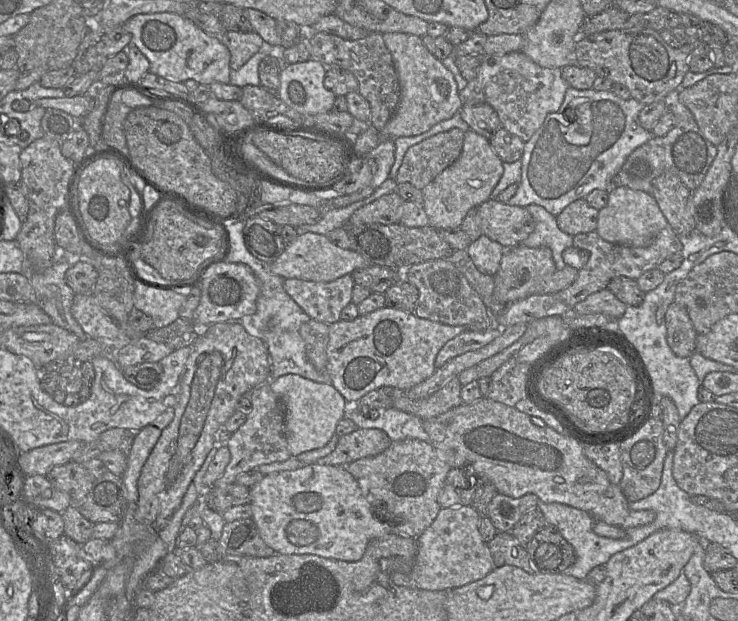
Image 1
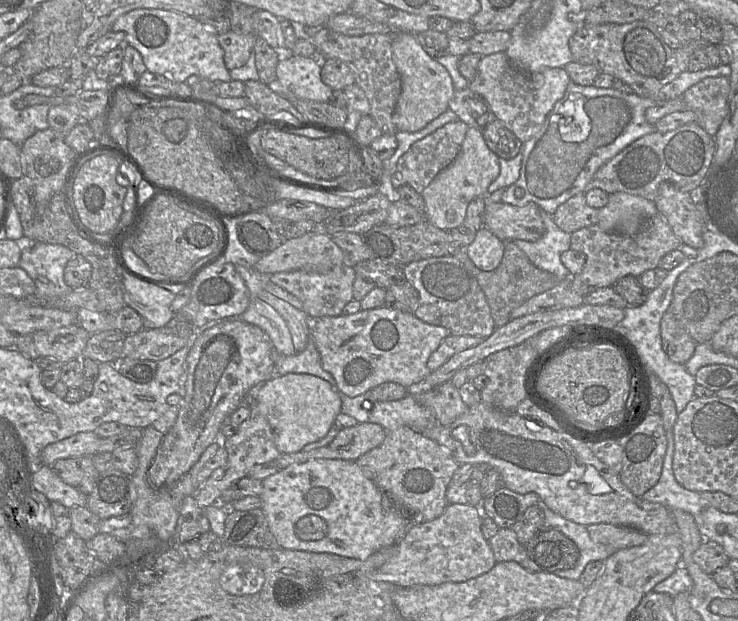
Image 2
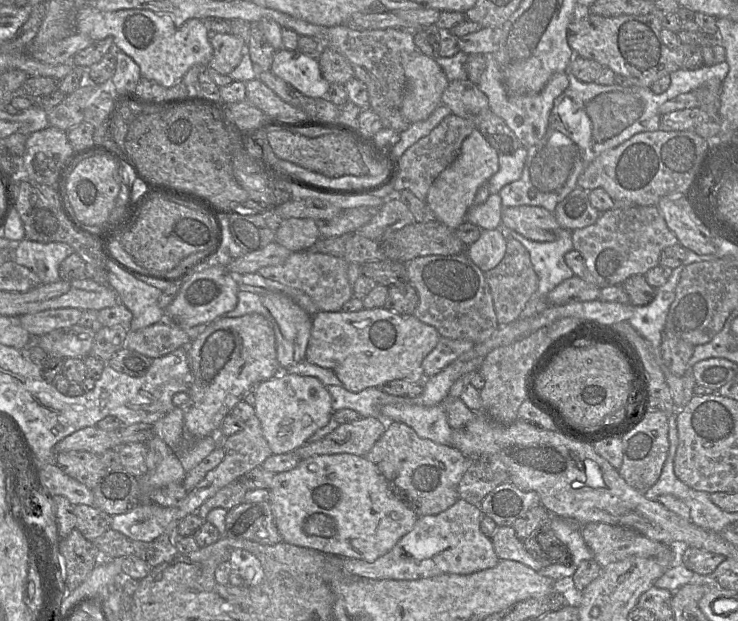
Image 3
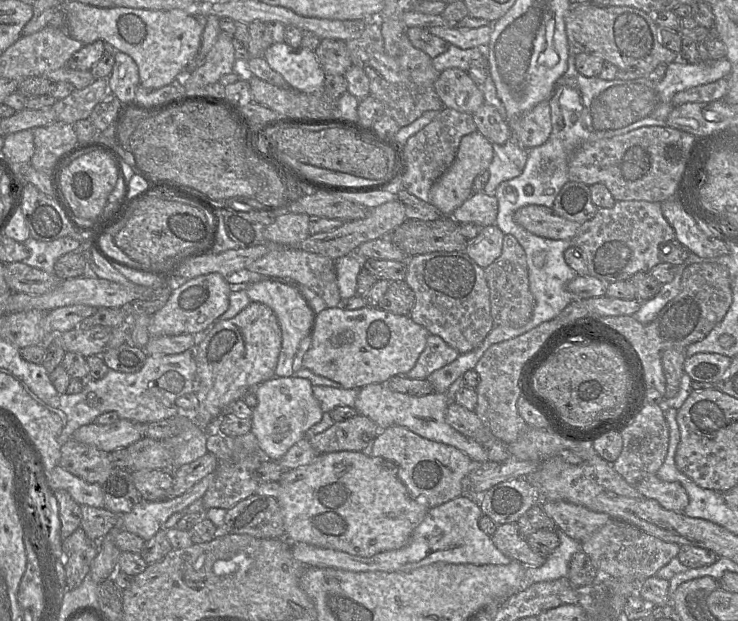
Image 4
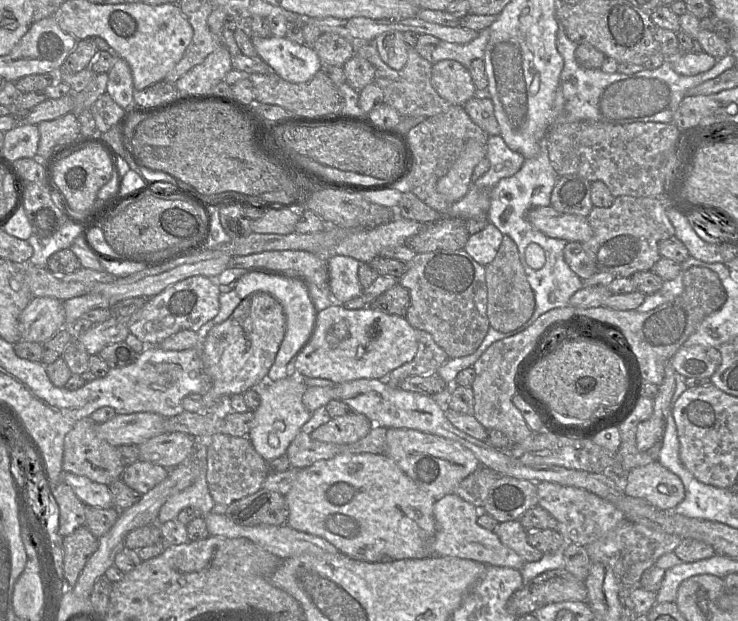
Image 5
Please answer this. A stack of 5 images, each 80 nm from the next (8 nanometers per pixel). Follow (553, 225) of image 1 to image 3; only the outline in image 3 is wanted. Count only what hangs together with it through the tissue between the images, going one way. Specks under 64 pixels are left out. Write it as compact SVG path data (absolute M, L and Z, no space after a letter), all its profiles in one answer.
M506 227L500 228L503 228L502 231L504 233L505 238L507 237L514 238L515 240L520 242L523 245L523 247L527 250L534 271L538 277L537 290L530 297L519 318L528 318L535 314L539 314L549 306L559 306L559 305L547 305L547 295L560 283L574 276L573 271L566 265L564 261L564 255L570 250L574 249L572 243L572 231L562 229L560 231L559 237L556 240L538 242L527 239L512 229Z

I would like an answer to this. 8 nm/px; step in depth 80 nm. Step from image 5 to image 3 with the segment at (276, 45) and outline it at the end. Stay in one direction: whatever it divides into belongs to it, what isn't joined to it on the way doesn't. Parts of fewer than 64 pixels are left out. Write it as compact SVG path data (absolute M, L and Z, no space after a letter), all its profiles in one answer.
M281 48L273 56L273 74L302 94L312 98L326 96L330 83L322 76L317 55Z

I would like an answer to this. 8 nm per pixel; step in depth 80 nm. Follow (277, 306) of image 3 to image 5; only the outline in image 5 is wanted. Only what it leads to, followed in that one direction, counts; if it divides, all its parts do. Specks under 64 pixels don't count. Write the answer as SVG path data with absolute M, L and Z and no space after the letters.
M253 271L244 274L236 281L235 291L241 299L256 292L265 292L280 302L286 316L286 334L273 365L286 366L308 343L314 319L317 317L318 311L307 290L295 280Z

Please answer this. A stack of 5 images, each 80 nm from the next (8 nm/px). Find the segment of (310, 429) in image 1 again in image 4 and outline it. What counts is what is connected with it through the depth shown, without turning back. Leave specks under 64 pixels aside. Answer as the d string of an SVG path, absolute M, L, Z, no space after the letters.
M274 376L255 387L258 400L252 411L252 429L264 458L278 461L307 430L321 421L323 411L312 392L313 385L305 378Z

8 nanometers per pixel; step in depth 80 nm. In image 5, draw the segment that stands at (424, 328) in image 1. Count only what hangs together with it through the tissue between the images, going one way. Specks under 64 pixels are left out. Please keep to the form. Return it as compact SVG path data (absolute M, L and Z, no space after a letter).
M335 302L317 313L317 329L311 341L295 357L294 366L303 376L330 380L336 384L358 379L383 379L394 369L410 362L418 350L416 329L402 316L387 314L366 306L346 309Z

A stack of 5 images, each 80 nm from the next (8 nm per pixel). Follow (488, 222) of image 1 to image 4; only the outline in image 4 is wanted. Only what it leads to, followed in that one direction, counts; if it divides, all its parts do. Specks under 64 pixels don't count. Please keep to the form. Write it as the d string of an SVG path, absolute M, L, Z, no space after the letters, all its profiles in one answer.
M528 205L519 208L513 215L514 221L528 232L553 240L571 240L581 224L563 218L552 208Z

